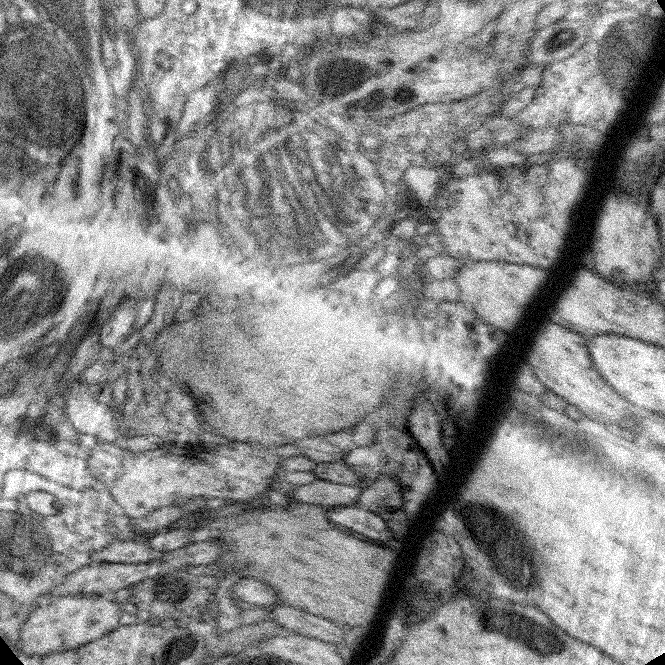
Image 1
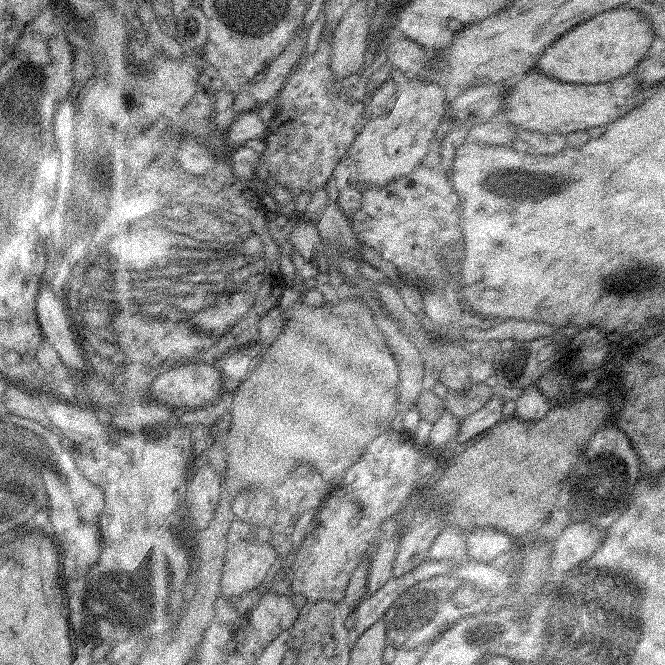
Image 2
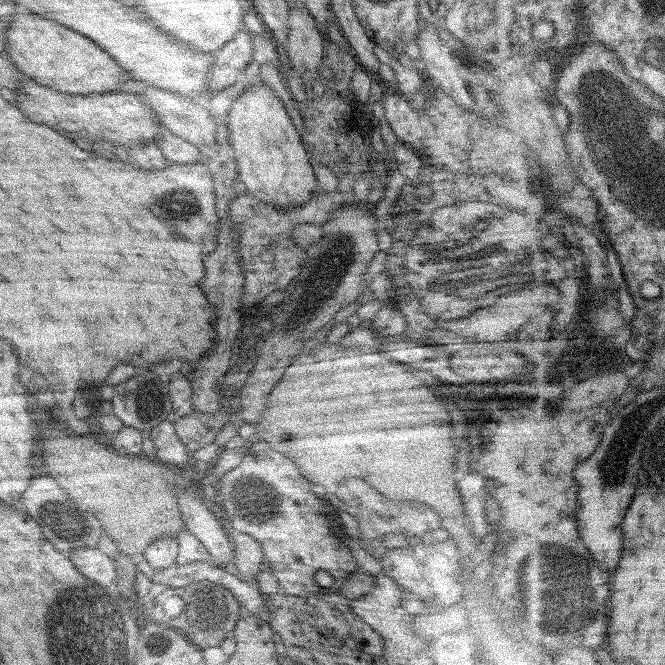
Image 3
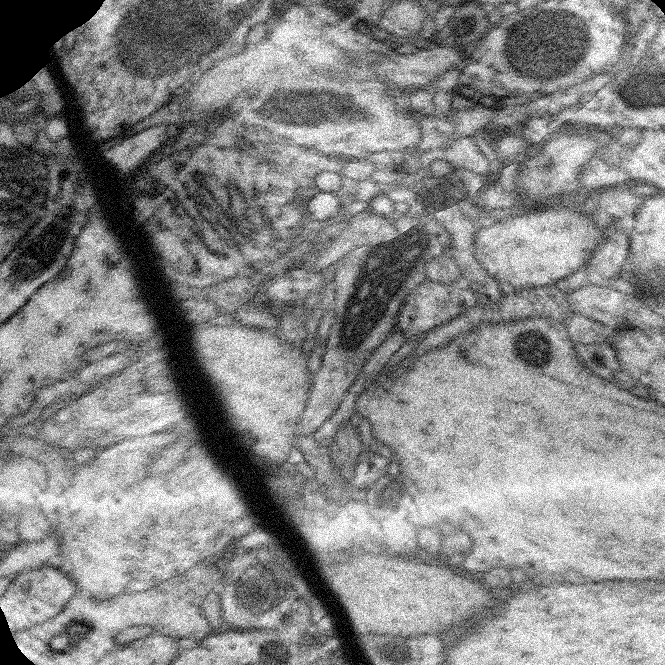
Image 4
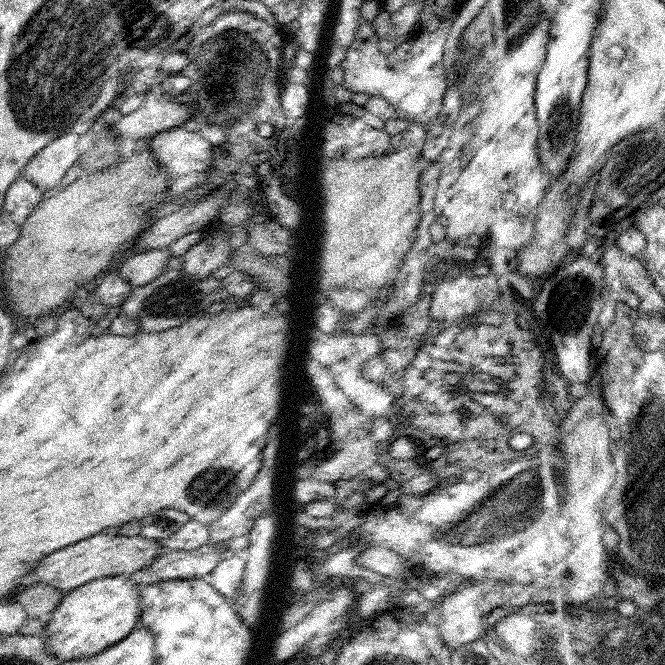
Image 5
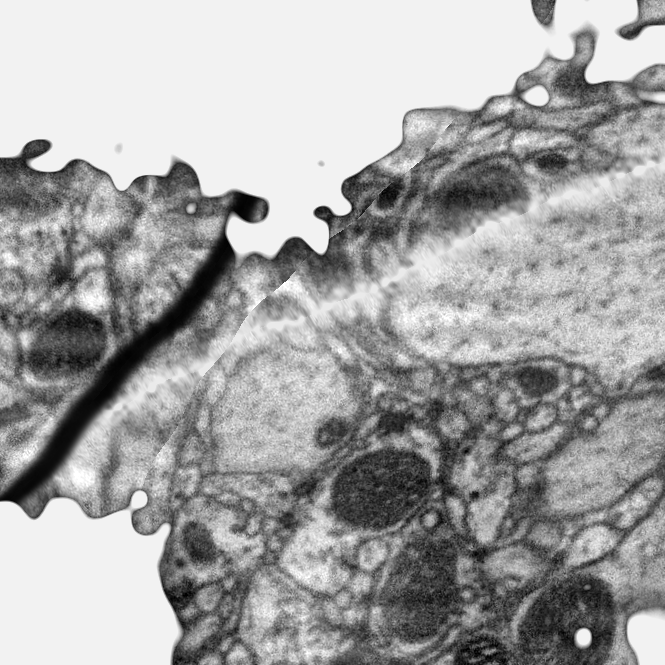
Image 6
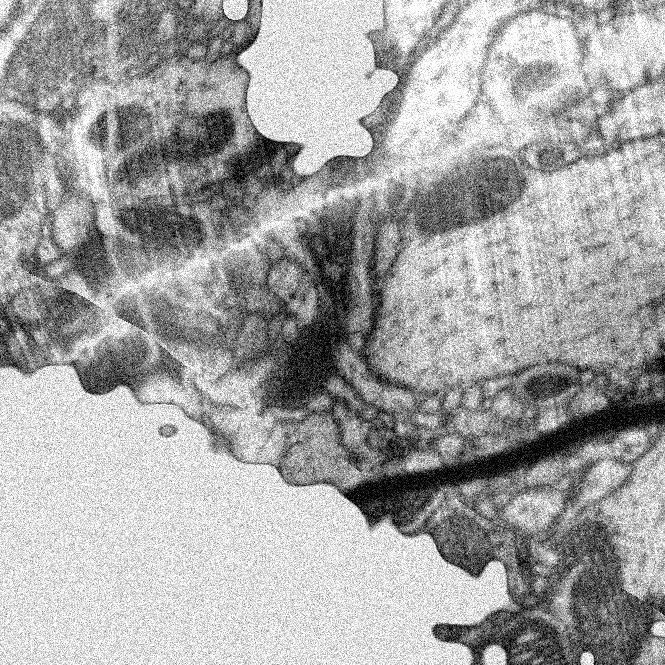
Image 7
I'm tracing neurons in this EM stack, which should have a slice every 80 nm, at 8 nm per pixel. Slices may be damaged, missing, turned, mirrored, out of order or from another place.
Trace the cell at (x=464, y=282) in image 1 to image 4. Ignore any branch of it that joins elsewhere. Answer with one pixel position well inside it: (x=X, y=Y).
(x=535, y=250)

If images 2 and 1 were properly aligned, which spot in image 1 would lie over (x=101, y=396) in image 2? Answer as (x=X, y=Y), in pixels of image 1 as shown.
(x=176, y=166)

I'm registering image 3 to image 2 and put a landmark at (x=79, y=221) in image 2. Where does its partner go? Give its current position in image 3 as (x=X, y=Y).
(x=561, y=198)

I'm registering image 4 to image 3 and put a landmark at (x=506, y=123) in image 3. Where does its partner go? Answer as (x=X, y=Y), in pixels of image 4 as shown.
(x=295, y=74)

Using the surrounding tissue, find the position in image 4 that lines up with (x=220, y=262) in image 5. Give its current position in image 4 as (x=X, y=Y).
(x=359, y=503)

